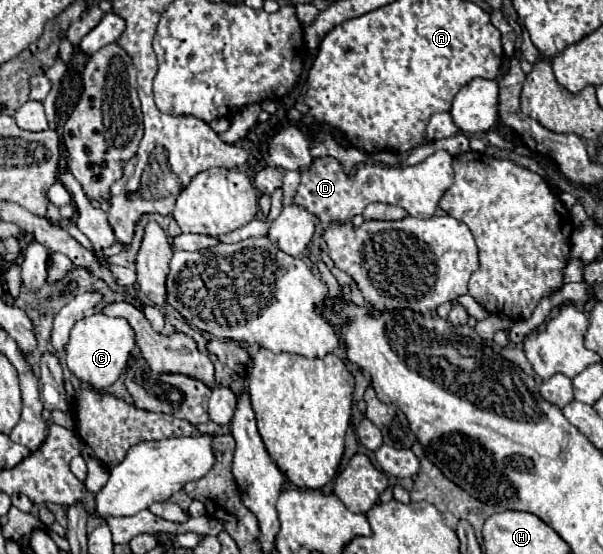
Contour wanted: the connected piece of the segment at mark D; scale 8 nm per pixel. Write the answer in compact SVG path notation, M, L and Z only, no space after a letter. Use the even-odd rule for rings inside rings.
M434 151L428 159L414 167L390 167L382 163L364 163L356 167L352 175L344 173L344 167L334 157L318 157L312 167L302 171L300 185L294 195L294 205L304 207L320 223L346 223L354 215L362 215L370 203L388 203L406 209L412 217L428 219L434 215L440 197L452 185L452 155L446 151Z

